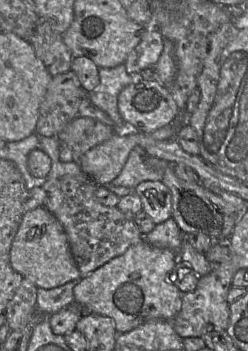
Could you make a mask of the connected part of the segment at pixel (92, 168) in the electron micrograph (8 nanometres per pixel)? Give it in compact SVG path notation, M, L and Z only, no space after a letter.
M175 118L175 121L152 132L130 135L115 133L107 141L86 152L77 162L82 171L96 184L111 184L121 173L133 148L153 143L155 140L176 139L180 127Z

